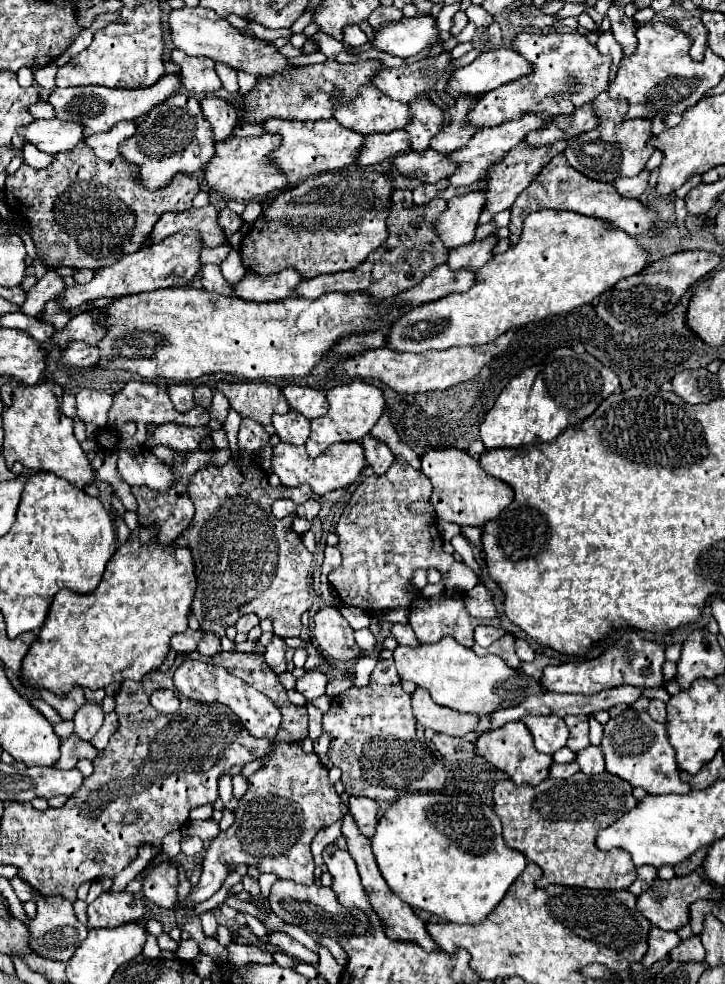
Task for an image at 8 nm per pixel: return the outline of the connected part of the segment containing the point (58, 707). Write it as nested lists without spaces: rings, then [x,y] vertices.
[[[75,687],[65,699],[49,693],[49,691],[41,691],[43,701],[47,701],[63,719],[73,719],[73,715],[77,713],[77,709],[85,703],[85,695],[81,687]]]

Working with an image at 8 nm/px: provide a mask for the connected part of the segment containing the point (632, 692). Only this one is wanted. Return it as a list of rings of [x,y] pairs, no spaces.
[[[619,685],[619,687],[611,687],[605,689],[601,693],[595,695],[561,695],[561,693],[545,693],[545,695],[533,695],[527,701],[523,701],[517,707],[505,709],[505,711],[495,711],[491,715],[491,729],[497,729],[499,725],[505,725],[509,721],[517,721],[523,719],[525,715],[559,715],[559,717],[567,717],[567,715],[593,715],[601,709],[611,709],[617,703],[623,705],[633,705],[639,697],[641,697],[643,689],[641,687],[633,687],[633,685]]]

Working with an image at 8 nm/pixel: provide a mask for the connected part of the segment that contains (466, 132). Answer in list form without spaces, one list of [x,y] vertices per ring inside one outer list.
[[[461,95],[453,107],[449,107],[451,111],[451,125],[443,131],[439,131],[433,139],[431,139],[431,149],[439,151],[439,153],[453,153],[461,147],[465,147],[465,143],[475,135],[473,127],[469,127],[465,123],[465,111],[469,111],[473,103],[473,97]]]

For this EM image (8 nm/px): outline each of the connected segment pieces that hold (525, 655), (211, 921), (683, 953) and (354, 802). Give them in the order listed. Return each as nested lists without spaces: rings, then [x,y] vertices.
[[[525,639],[515,641],[515,651],[517,651],[517,657],[521,661],[533,661],[533,657],[535,657],[535,651],[531,649],[531,645]]]
[[[201,913],[201,924],[204,934],[207,937],[215,937],[217,935],[217,919],[213,913]]]
[[[691,935],[689,939],[685,939],[677,947],[673,947],[669,955],[673,961],[703,961],[705,949],[701,945],[699,935]]]
[[[349,797],[349,813],[353,819],[365,819],[379,815],[379,805],[367,797]]]

